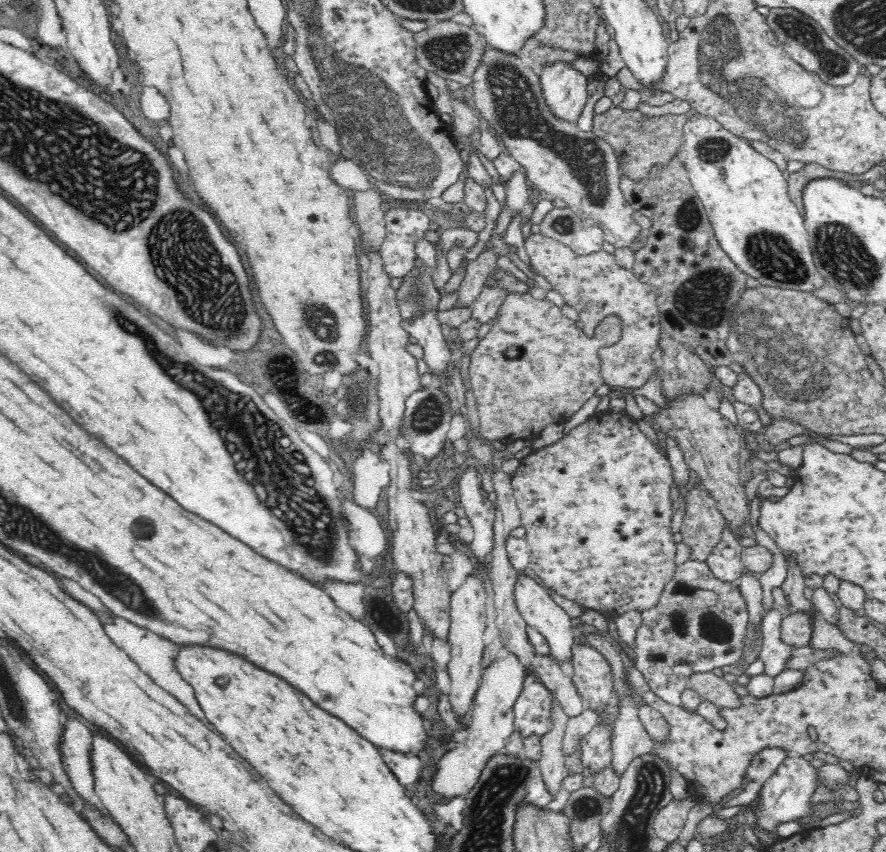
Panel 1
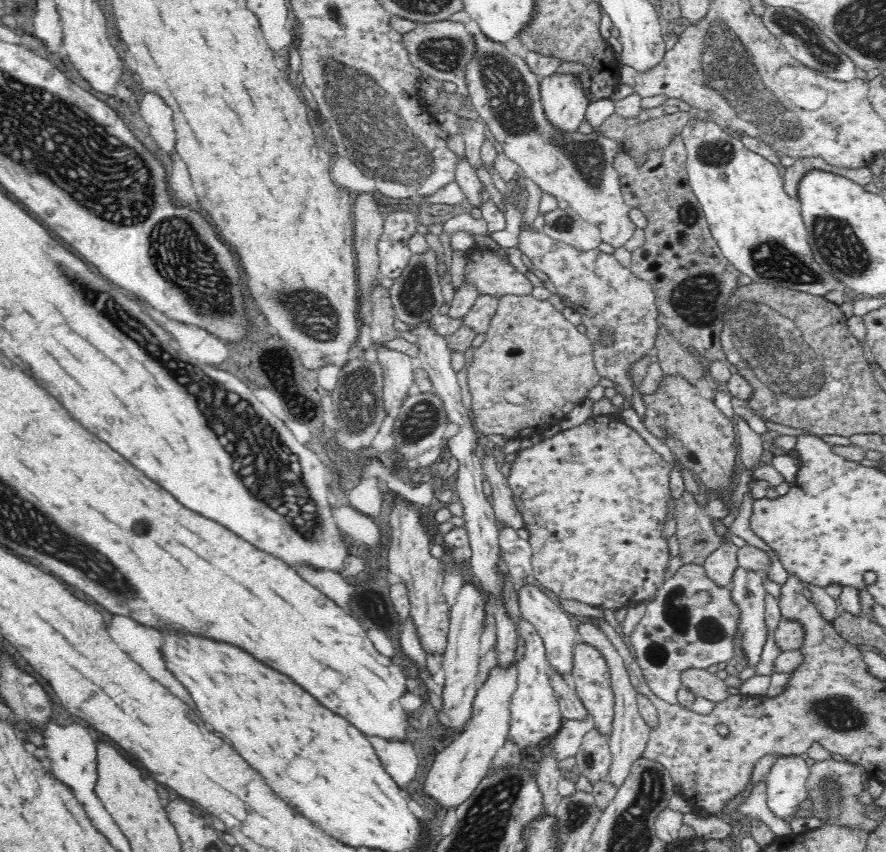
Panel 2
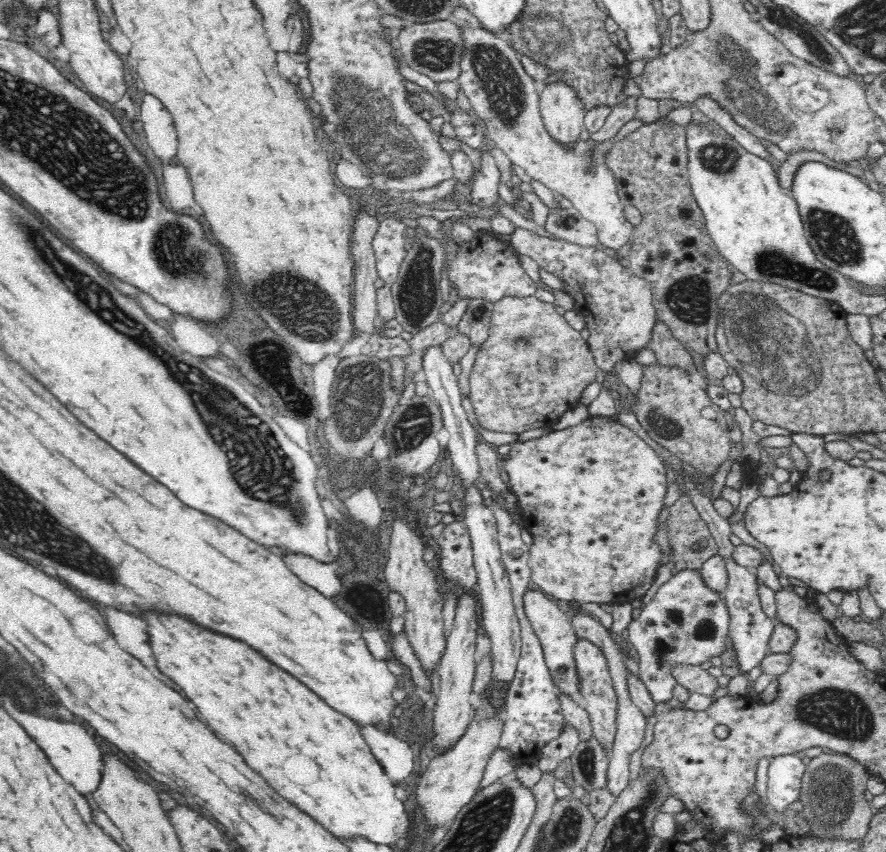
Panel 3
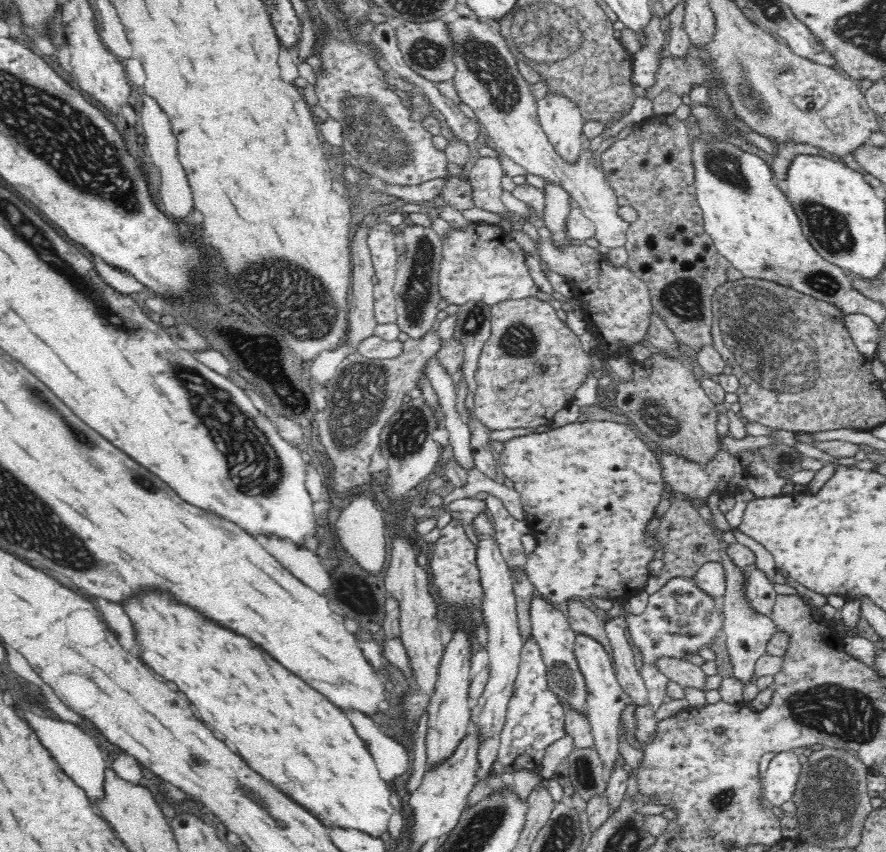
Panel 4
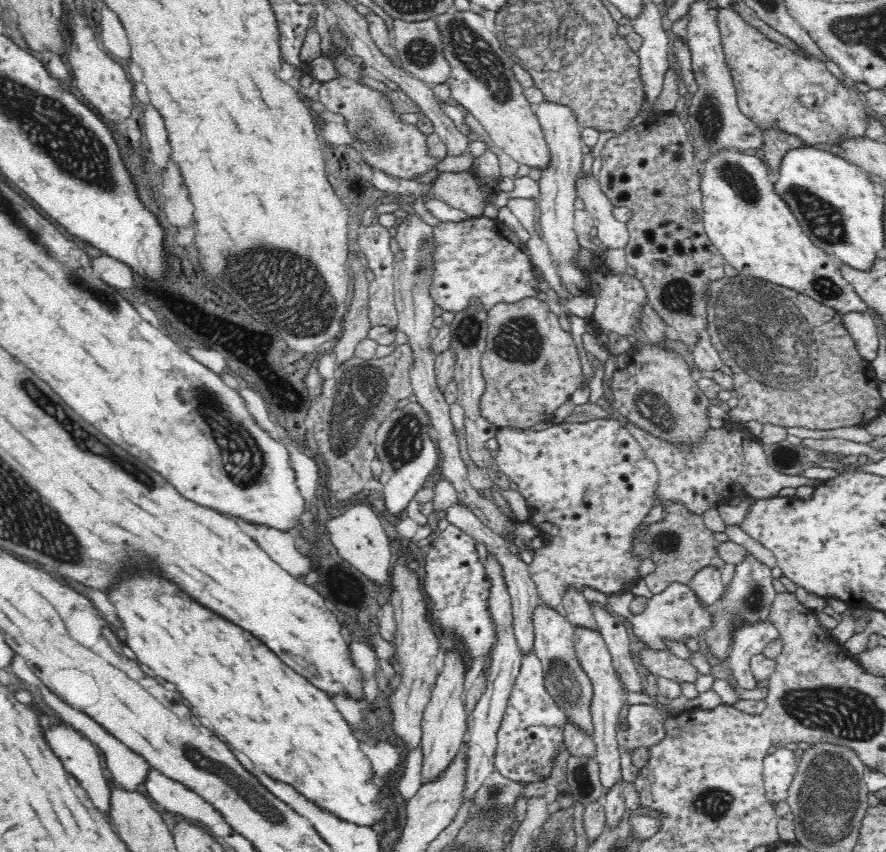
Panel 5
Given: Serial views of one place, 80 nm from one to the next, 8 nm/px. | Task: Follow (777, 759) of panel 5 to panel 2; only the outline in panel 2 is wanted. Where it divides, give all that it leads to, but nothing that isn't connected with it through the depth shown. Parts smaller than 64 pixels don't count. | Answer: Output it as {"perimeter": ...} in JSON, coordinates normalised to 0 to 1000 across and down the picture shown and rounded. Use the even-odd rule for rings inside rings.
{"perimeter":[[[901,886],[883,887],[865,913],[867,948],[888,966],[896,959],[918,959],[916,950],[901,950],[903,944],[915,934],[915,927],[912,924],[914,903],[915,900]]]}

